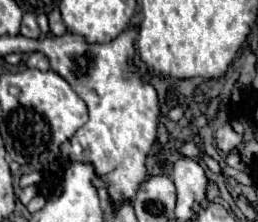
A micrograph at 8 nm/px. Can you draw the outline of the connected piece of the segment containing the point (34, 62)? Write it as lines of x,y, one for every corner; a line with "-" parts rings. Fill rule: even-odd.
37,51
29,55
27,65
29,65
29,67
35,67
35,69
39,69
39,71
49,71
49,61
47,61
47,55
37,53

